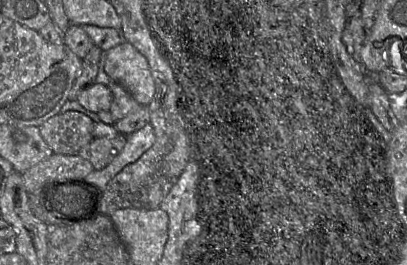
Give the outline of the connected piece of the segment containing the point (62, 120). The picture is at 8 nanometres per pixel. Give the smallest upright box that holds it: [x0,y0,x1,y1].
[40,111,94,155]

